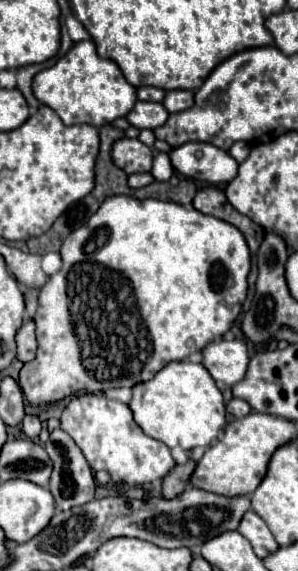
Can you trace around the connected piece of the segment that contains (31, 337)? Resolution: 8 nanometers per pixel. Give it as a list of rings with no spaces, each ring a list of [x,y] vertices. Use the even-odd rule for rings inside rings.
[[[26,321],[22,325],[22,329],[16,335],[16,341],[18,341],[18,355],[16,355],[16,359],[22,361],[22,363],[32,361],[36,357],[36,349],[38,349],[36,335],[34,335],[34,323],[32,321]]]

